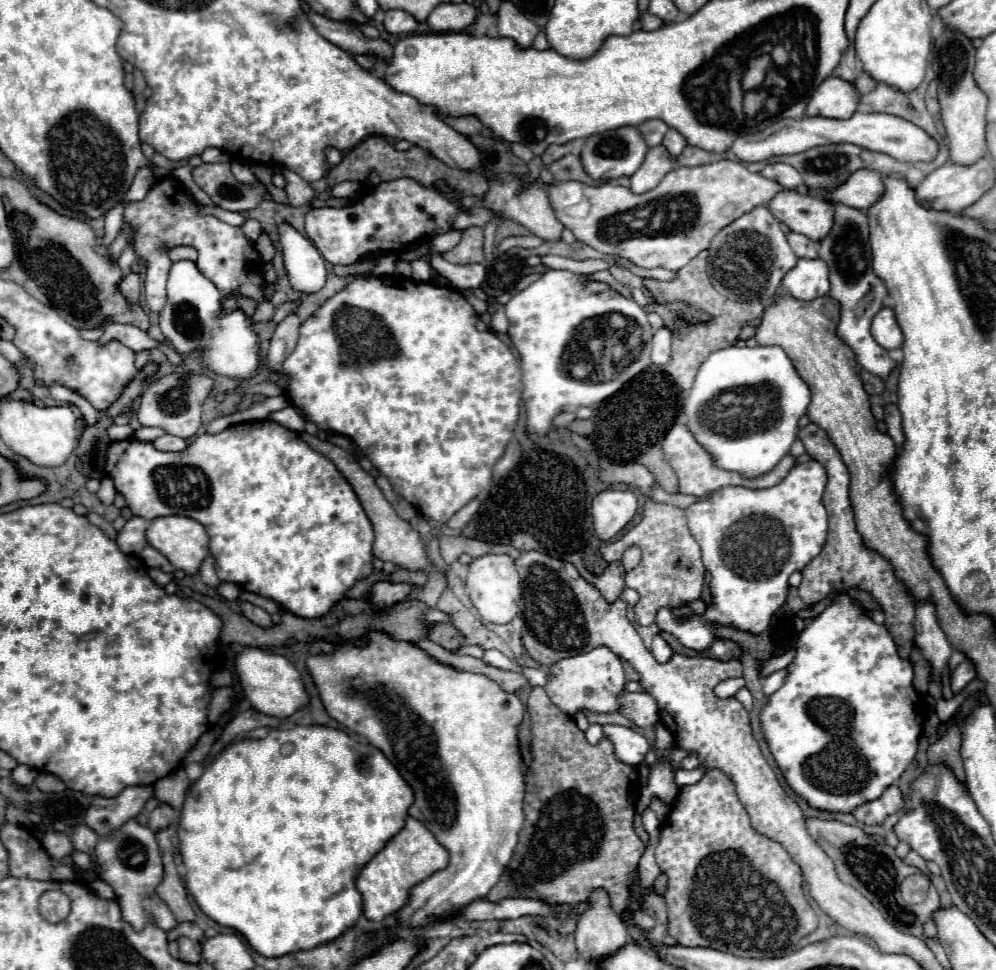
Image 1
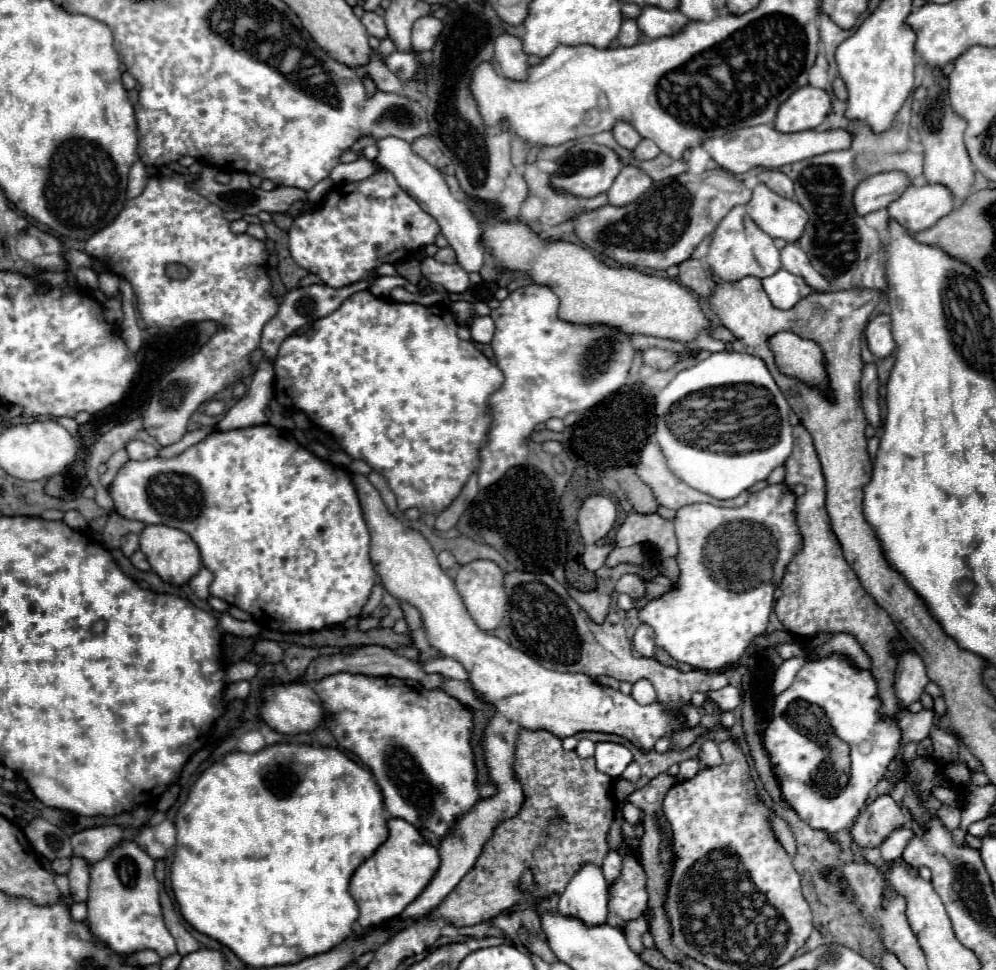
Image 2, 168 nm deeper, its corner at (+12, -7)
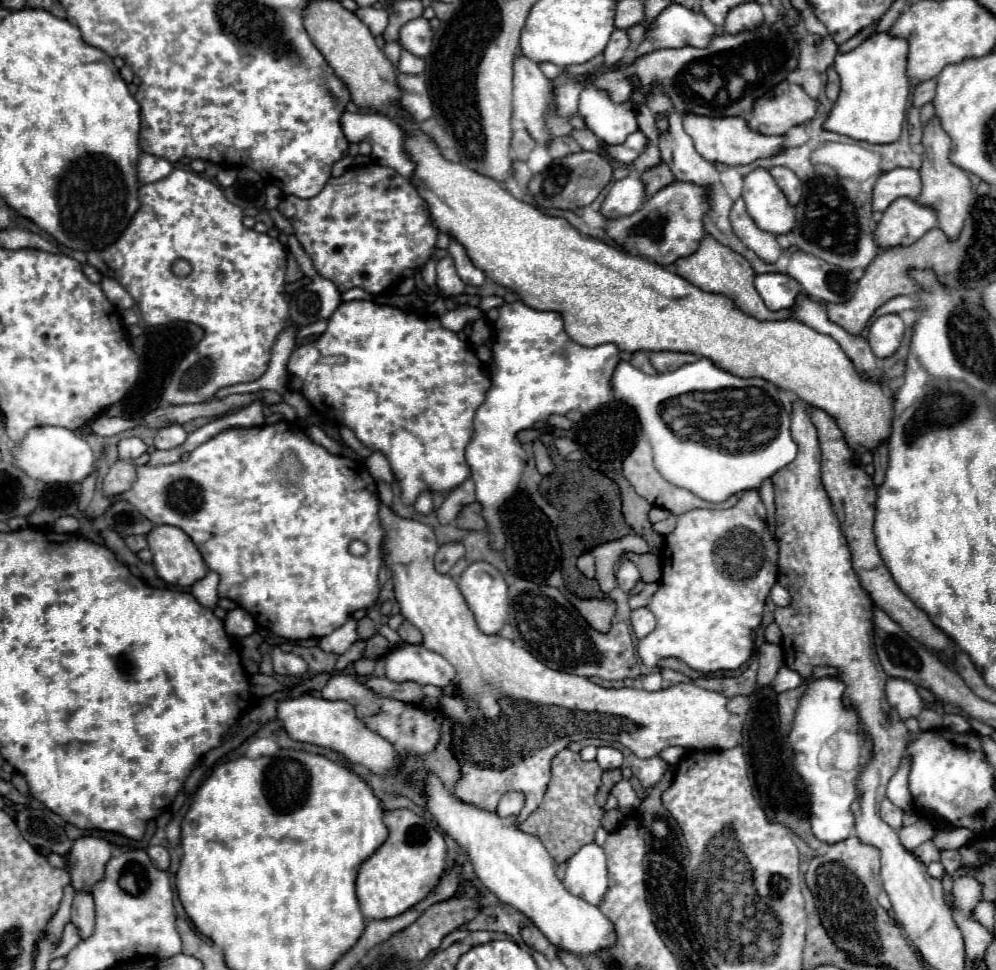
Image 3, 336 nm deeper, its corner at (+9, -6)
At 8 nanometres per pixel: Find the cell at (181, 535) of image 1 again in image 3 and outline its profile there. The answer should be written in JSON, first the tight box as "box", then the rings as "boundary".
{"box":[148,525,206,587],"boundary":[[[156,525],[148,535],[148,549],[154,555],[154,569],[170,585],[190,587],[206,575],[206,563],[192,539],[172,525]]]}

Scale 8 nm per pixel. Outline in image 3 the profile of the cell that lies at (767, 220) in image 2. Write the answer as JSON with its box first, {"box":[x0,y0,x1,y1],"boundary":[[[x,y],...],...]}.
{"box":[742,169,796,235],"boundary":[[[756,169],[744,177],[742,199],[754,223],[772,235],[790,233],[796,225],[796,211],[766,169]]]}

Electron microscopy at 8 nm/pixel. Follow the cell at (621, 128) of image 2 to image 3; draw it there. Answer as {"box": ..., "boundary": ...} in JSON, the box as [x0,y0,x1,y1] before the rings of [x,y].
{"box":[578,87,638,145],"boundary":[[[586,87],[580,93],[578,109],[588,129],[594,131],[606,145],[620,145],[632,131],[638,131],[636,109],[632,105],[612,103],[606,91]]]}

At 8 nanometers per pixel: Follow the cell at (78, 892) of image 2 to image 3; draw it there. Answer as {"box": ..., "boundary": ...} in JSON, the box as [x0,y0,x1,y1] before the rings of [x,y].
{"box":[72,889,94,939],"boundary":[[[78,889],[74,893],[72,923],[80,929],[82,939],[86,939],[88,935],[92,935],[92,931],[94,931],[94,899],[92,899],[90,891]]]}

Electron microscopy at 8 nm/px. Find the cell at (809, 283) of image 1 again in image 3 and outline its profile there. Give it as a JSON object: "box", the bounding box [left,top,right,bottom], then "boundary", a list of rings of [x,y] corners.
{"box":[754,273,800,311],"boundary":[[[784,273],[756,275],[754,285],[770,311],[792,307],[792,303],[796,301],[796,295],[800,295],[800,283],[796,283],[796,279]]]}

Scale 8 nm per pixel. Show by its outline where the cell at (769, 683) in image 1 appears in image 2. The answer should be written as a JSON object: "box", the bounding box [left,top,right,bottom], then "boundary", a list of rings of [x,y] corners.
{"box":[773,658,805,694],"boundary":[[[789,658],[789,660],[785,660],[785,662],[779,666],[777,674],[775,674],[773,692],[775,692],[775,694],[781,694],[783,690],[787,690],[787,688],[791,686],[795,674],[803,668],[803,664],[805,664],[805,658]]]}

